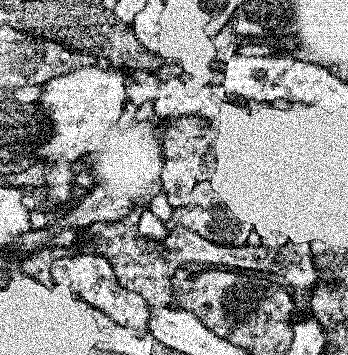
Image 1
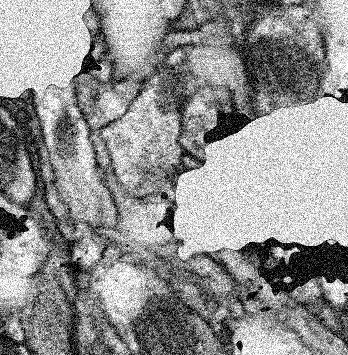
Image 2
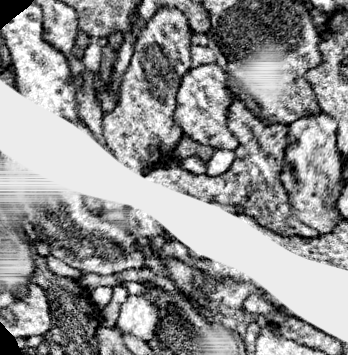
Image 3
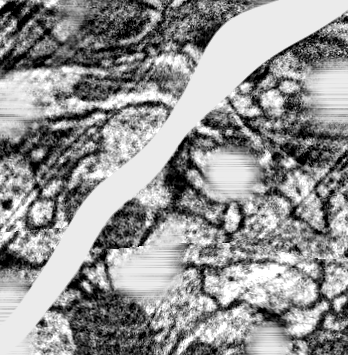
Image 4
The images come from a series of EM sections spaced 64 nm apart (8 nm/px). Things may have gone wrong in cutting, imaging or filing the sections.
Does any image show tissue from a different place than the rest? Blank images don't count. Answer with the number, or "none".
none

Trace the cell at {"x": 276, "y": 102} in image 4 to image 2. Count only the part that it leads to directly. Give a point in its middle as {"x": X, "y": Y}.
{"x": 124, "y": 290}

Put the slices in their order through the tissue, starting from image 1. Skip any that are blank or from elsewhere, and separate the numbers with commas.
1, 2, 3, 4

